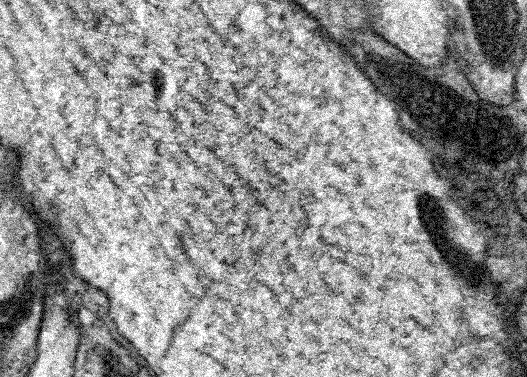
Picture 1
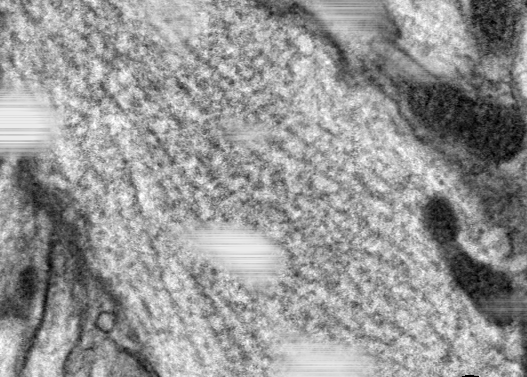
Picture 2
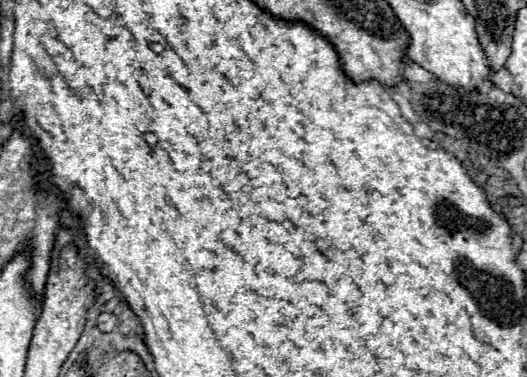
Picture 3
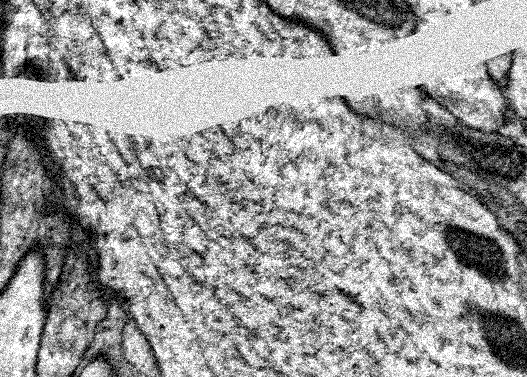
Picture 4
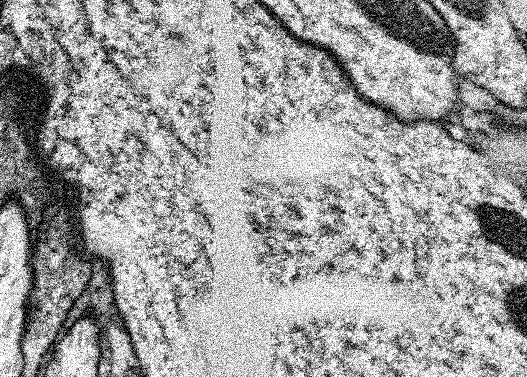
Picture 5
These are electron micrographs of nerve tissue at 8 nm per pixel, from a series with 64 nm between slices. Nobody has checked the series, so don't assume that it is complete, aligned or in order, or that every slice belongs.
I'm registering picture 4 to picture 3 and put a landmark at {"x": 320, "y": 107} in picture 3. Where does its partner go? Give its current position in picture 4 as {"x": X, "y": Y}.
{"x": 324, "y": 133}

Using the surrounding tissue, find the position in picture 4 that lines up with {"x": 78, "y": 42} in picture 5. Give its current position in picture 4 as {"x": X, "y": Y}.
{"x": 93, "y": 23}

